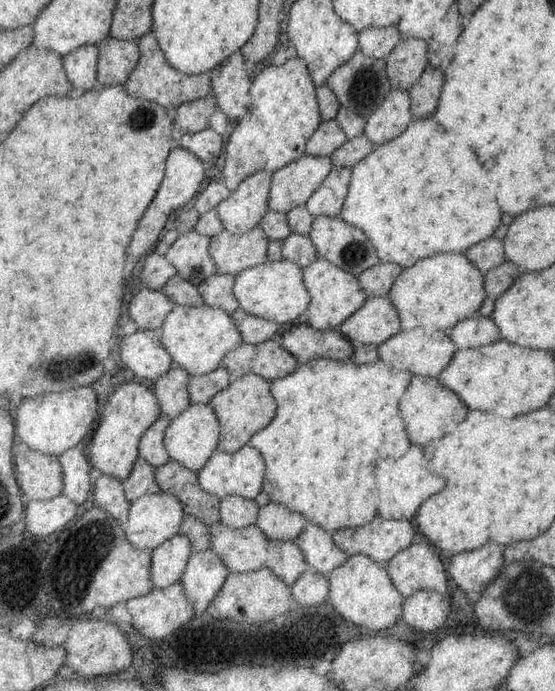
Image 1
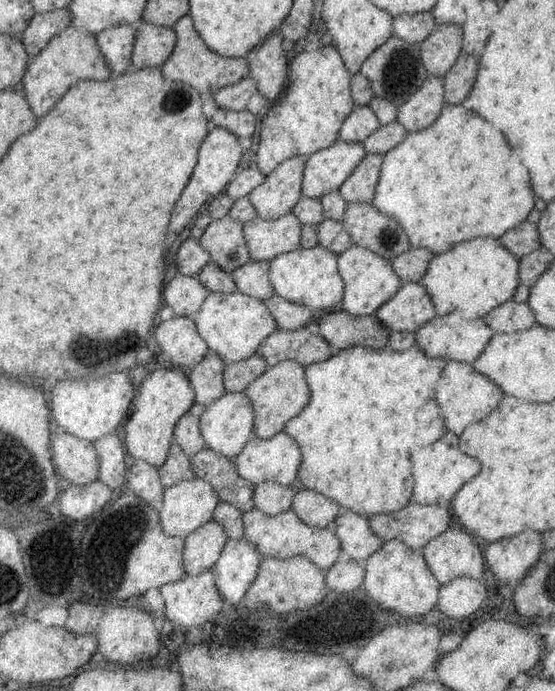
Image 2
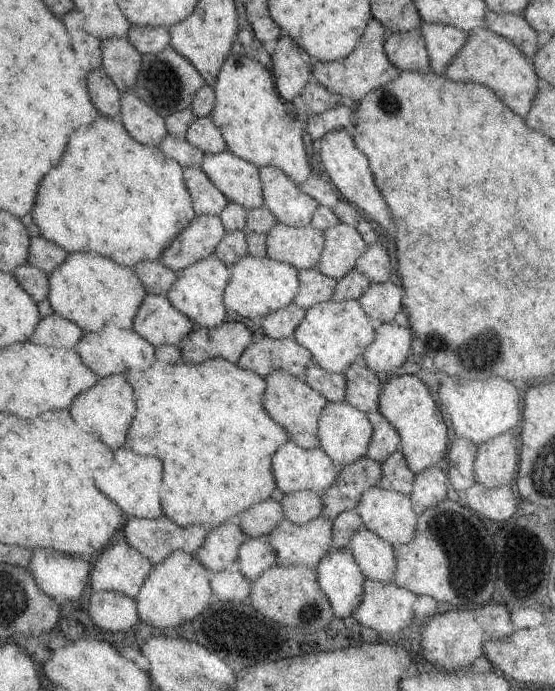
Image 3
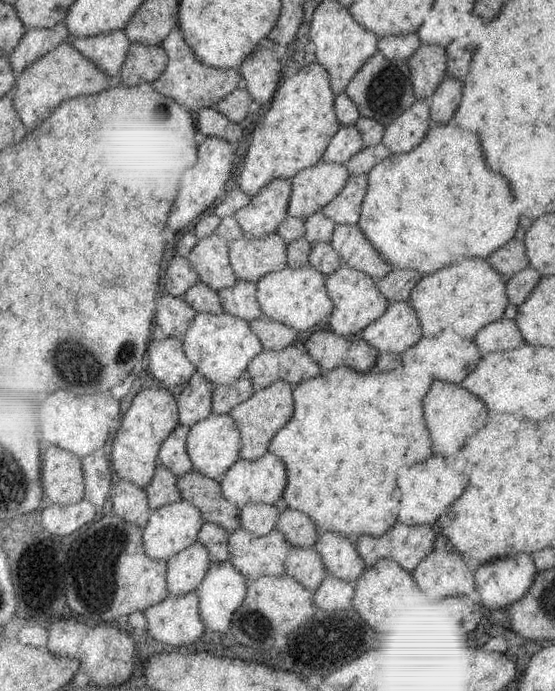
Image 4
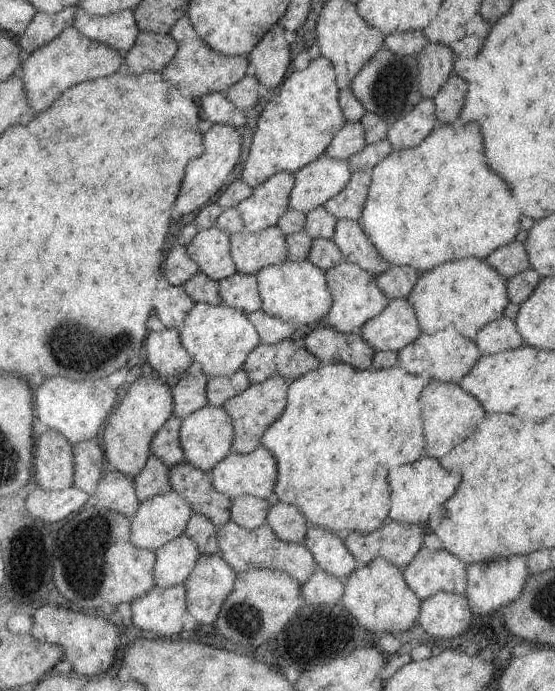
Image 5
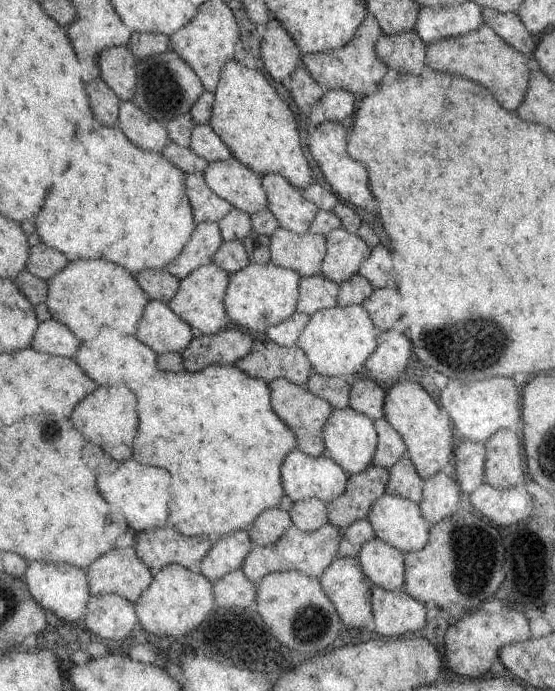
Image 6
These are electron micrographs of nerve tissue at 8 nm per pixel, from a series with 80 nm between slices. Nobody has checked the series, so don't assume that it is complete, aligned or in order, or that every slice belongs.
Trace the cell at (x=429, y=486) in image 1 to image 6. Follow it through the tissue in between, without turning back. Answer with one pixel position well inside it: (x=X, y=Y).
(x=142, y=492)

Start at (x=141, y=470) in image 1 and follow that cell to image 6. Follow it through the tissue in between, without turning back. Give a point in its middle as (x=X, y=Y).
(x=401, y=481)

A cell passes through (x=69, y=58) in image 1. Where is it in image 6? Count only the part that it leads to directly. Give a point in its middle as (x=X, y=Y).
(x=432, y=24)

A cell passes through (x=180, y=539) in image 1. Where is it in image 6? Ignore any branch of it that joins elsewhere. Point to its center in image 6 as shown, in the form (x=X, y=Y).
(x=381, y=566)

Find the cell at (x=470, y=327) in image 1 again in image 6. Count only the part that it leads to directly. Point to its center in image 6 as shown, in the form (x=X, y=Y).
(x=51, y=337)

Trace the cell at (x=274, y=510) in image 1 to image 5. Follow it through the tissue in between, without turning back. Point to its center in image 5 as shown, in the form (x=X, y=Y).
(x=289, y=524)

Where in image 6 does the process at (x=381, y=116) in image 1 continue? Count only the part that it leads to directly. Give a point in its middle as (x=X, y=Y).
(x=143, y=132)

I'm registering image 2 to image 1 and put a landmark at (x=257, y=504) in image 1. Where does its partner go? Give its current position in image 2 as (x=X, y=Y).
(x=293, y=488)

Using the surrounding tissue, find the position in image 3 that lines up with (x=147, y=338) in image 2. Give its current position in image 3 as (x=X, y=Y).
(x=421, y=342)

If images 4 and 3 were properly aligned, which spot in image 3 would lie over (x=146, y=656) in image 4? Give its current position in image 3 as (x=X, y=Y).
(x=419, y=643)

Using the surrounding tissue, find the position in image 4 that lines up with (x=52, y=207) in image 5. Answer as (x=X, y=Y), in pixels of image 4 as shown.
(x=50, y=222)

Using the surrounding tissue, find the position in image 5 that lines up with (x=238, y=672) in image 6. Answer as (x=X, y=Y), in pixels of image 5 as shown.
(x=316, y=672)

